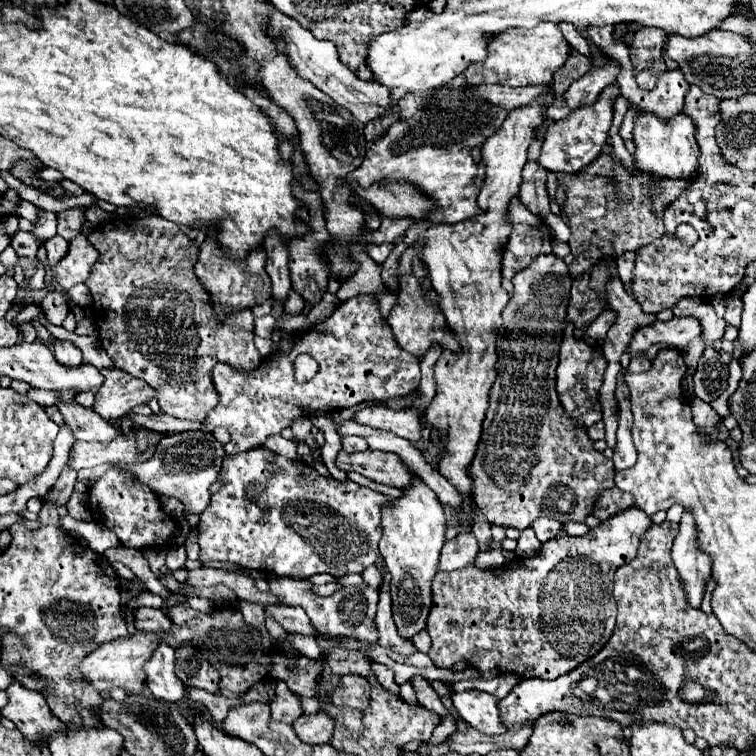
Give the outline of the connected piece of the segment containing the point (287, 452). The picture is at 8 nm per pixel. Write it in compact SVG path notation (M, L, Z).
M274 434L272 438L268 438L264 442L264 446L268 450L272 450L274 454L280 454L280 456L286 456L286 458L294 458L294 440L286 440L280 434Z

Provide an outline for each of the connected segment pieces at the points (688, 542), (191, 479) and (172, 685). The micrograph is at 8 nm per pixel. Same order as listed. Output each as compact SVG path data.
M690 512L682 514L680 532L672 546L672 560L678 570L688 606L700 608L706 584L712 576L712 560L696 546L696 524Z
M188 430L188 432L178 432L178 434L170 434L168 438L162 438L154 456L148 462L126 466L126 468L138 474L148 484L150 490L156 490L158 494L164 494L164 496L178 498L184 504L186 514L200 516L202 510L208 508L208 502L210 502L208 486L220 474L222 458L224 458L224 448L212 434L204 434L200 430Z
M160 642L152 652L152 658L144 664L146 686L154 698L176 702L184 696L184 684L174 674L174 650L166 642Z

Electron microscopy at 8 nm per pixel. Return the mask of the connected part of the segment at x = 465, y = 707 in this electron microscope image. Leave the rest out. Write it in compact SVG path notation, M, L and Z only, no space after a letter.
M466 690L466 692L454 692L452 694L452 704L456 712L478 732L496 736L504 734L506 728L500 722L498 716L498 700L492 694L478 692L478 690Z

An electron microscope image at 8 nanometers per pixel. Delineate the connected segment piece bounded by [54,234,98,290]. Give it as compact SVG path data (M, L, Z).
M78 234L74 240L70 240L68 254L54 266L56 282L62 288L70 290L74 284L80 284L88 278L90 268L96 260L98 260L98 250L88 244L84 234Z

